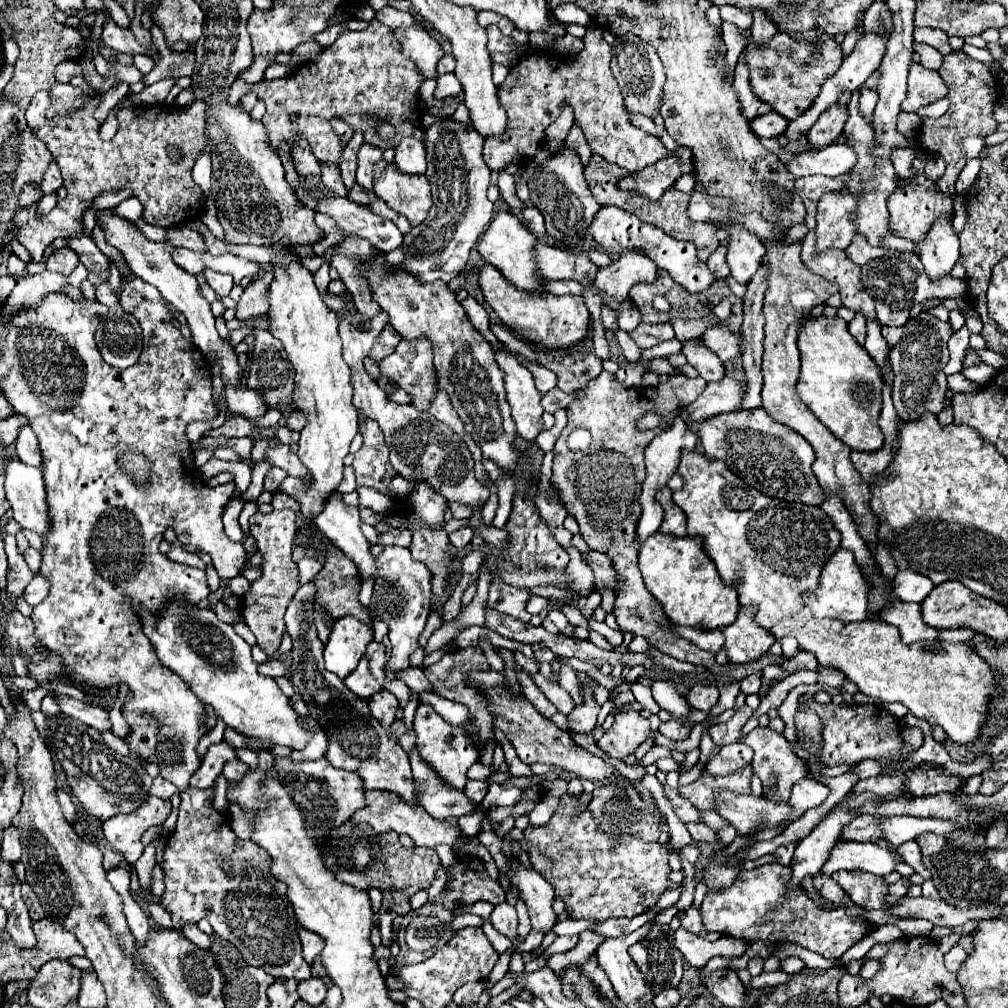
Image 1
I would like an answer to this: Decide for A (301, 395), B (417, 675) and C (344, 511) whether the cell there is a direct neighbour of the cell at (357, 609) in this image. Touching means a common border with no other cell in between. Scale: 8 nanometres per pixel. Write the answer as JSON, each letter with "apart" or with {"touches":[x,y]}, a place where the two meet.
{"A":{"touches":[326,547]},"B":"apart","C":{"touches":[345,556]}}

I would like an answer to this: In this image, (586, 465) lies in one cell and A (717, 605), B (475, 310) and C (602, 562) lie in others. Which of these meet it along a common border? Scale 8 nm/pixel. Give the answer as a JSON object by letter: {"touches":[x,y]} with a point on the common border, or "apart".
{"A":{"touches":[649,590]},"B":"apart","C":{"touches":[610,563]}}

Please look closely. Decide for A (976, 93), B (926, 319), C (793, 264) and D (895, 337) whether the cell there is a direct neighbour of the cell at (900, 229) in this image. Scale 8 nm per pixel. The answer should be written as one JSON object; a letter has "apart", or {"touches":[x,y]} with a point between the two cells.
{"A":{"touches":[942,192]},"B":"apart","C":"apart","D":"apart"}

